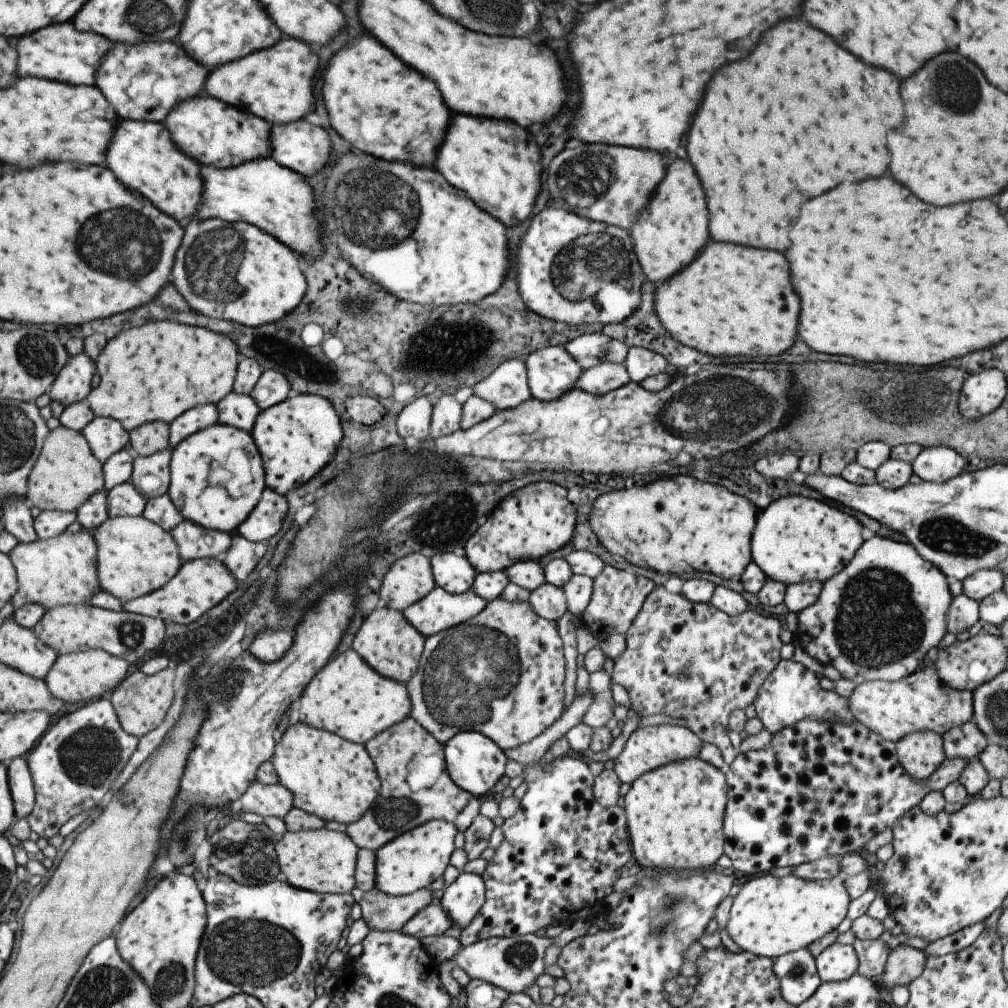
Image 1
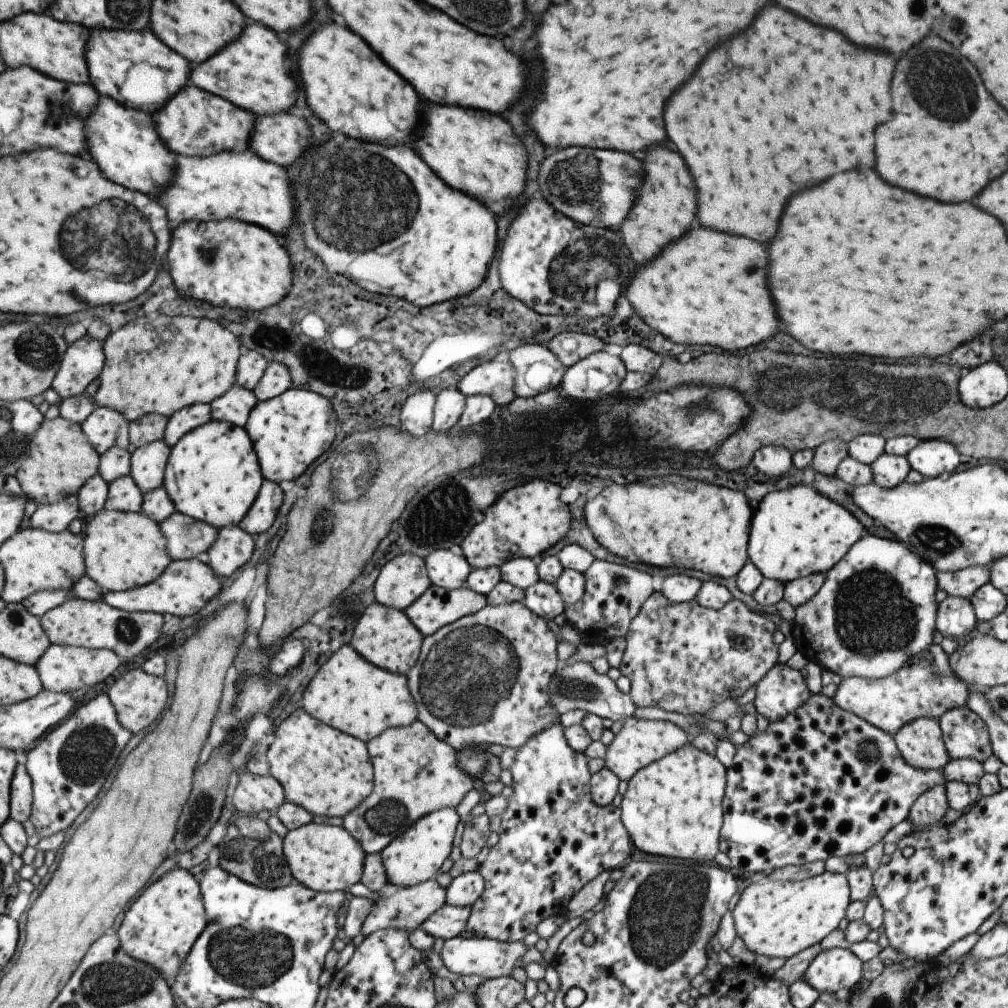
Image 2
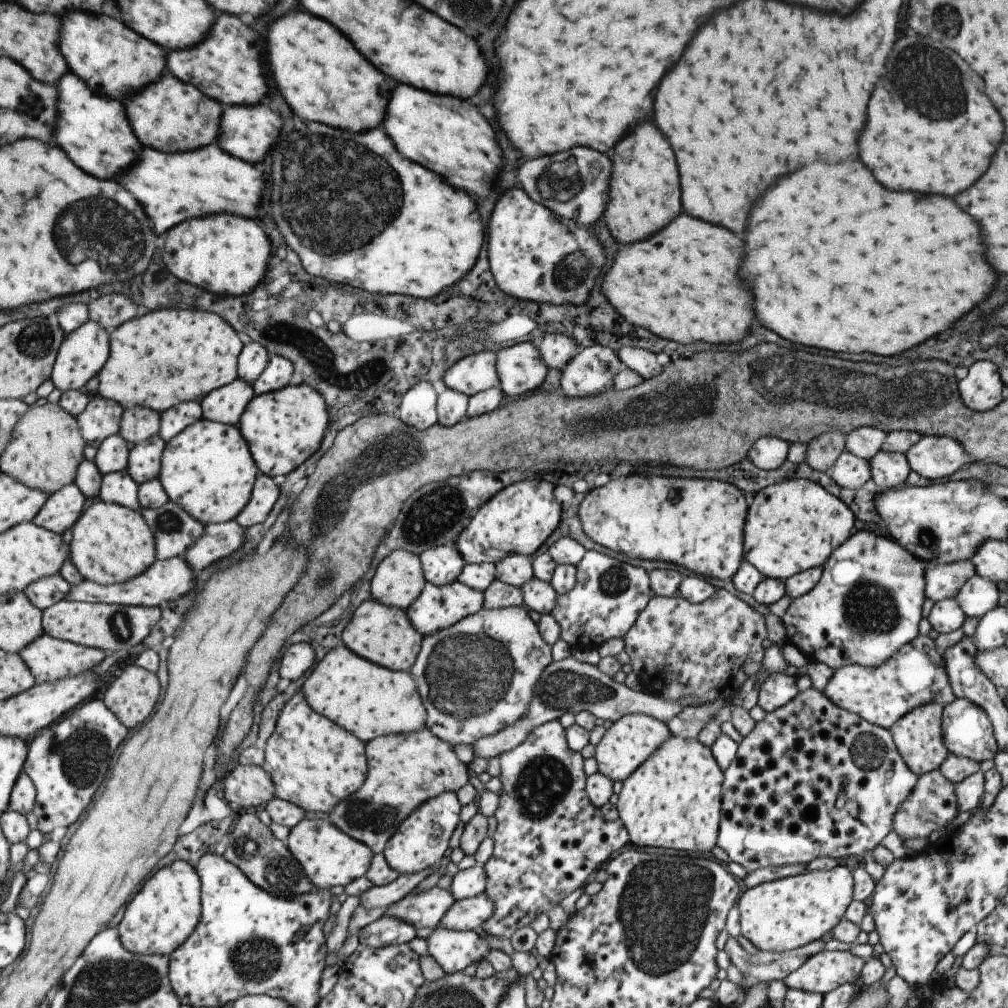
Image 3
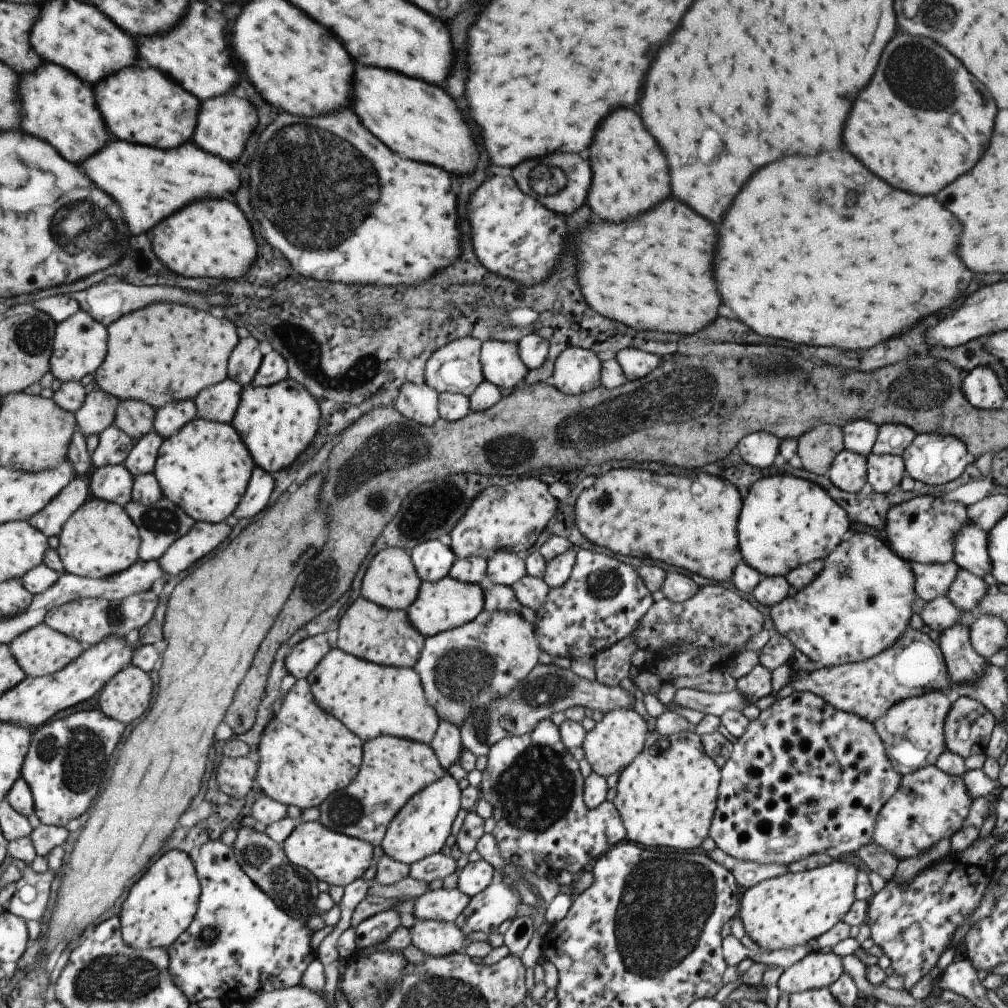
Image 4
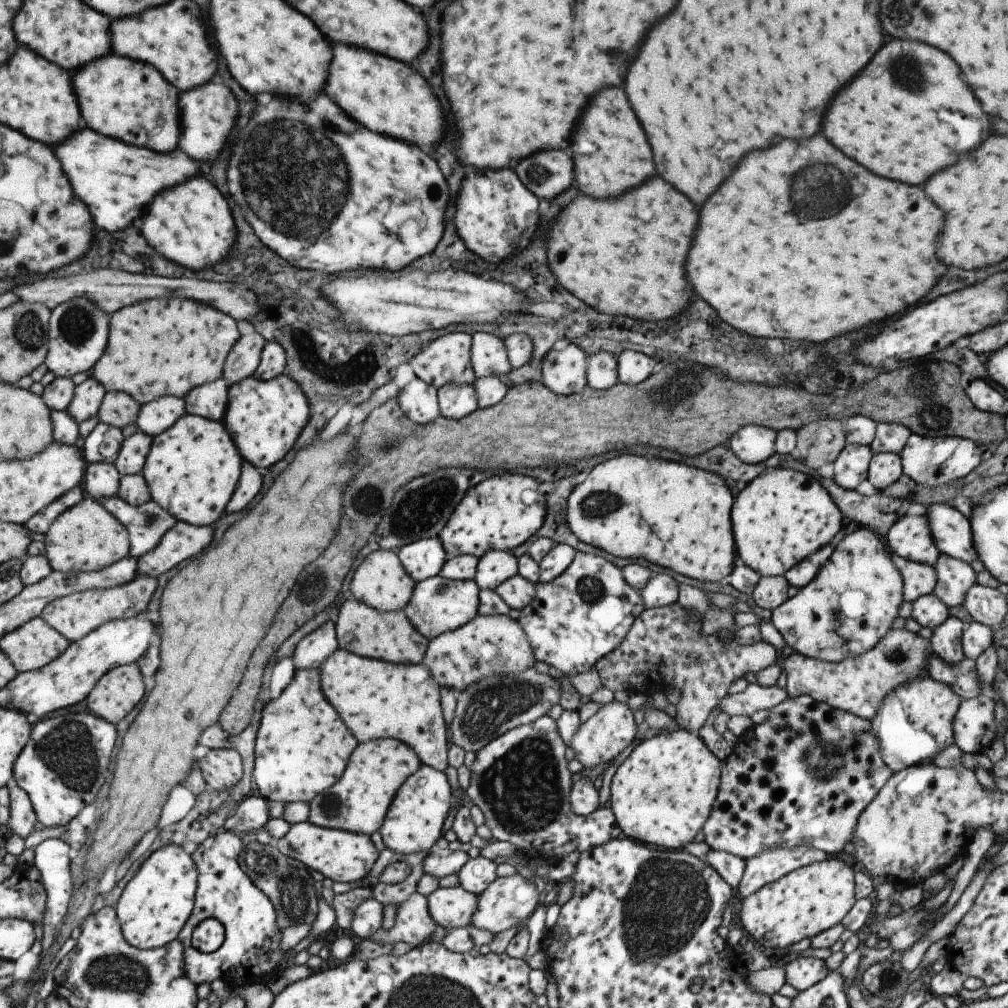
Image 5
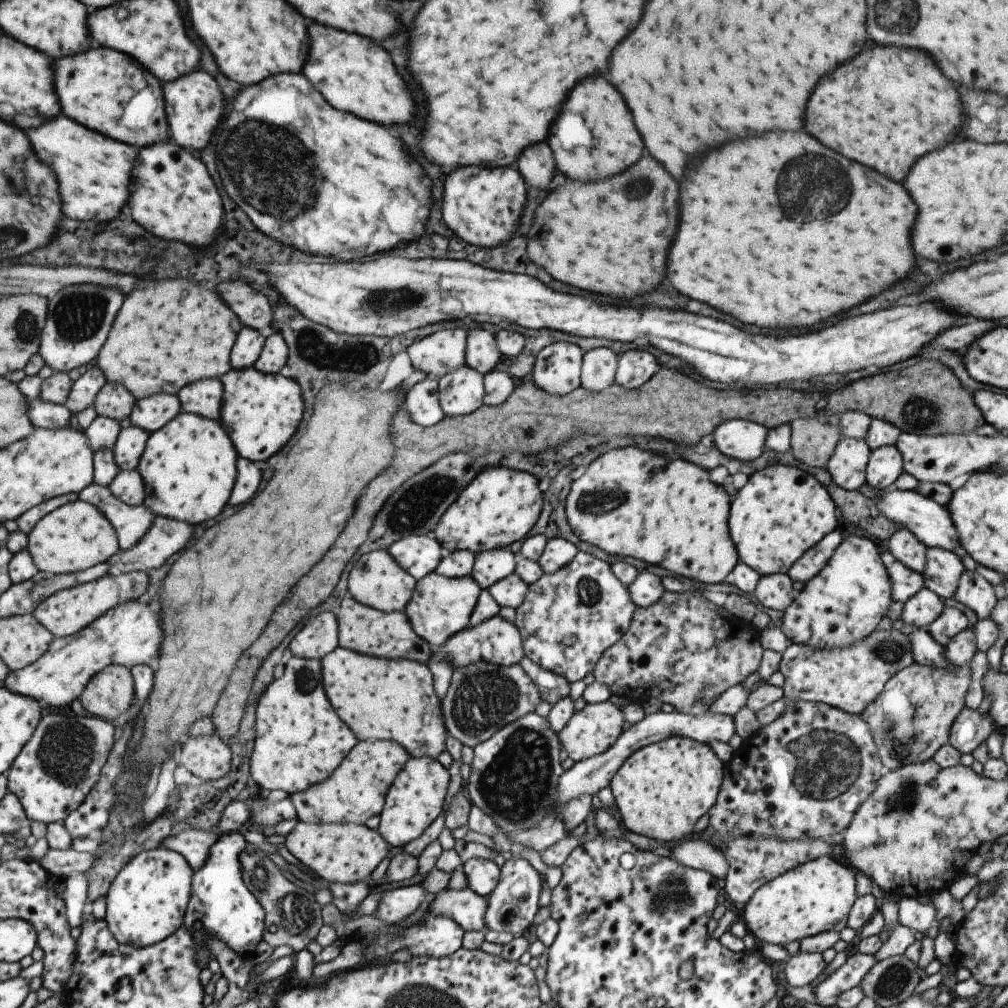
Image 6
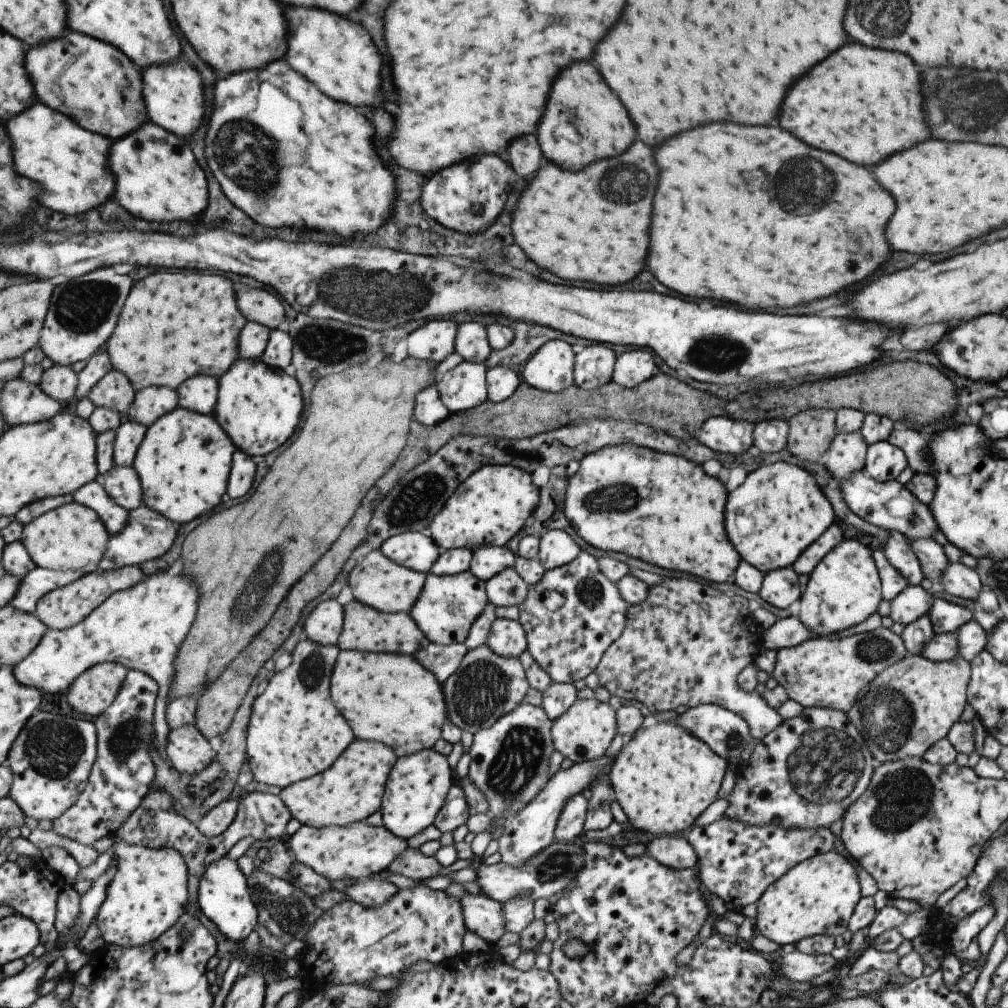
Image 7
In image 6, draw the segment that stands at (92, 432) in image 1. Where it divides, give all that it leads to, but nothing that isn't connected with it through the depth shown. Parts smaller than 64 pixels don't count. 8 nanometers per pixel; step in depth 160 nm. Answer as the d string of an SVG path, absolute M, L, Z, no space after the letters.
M97 366L86 368L83 375L79 376L71 386L71 392L66 402L63 404L74 415L81 410L85 410L87 406L91 406L95 400L95 396L106 380Z

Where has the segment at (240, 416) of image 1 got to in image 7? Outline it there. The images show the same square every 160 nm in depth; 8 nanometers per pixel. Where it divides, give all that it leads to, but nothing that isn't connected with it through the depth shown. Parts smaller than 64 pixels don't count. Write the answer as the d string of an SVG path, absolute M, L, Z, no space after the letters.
M193 376L179 384L178 406L198 412L202 415L212 415L217 398L218 380L207 376Z

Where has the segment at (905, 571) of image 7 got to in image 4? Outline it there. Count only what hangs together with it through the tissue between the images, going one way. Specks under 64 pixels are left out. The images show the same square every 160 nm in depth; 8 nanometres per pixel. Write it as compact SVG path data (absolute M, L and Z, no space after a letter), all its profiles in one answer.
M919 495L894 504L885 517L885 536L888 547L908 563L946 563L954 558L954 540L961 527L971 524L966 506L945 502L939 497Z

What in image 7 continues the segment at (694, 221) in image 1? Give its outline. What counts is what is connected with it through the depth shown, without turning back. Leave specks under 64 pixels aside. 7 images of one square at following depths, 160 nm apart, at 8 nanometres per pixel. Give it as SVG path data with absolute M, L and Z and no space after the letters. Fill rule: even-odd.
M573 62L553 82L543 118L537 126L537 142L543 156L564 170L580 170L600 158L621 154L633 141L635 128L621 106L621 102L599 76L589 62ZM587 114L587 124L581 116ZM603 116L603 120L601 120Z

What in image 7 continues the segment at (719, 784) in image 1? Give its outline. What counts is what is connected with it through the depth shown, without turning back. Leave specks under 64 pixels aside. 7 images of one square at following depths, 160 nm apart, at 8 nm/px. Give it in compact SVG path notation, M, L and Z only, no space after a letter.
M666 721L637 729L626 737L617 755L613 756L606 776L614 793L613 799L626 815L627 828L657 837L680 836L693 827L696 818L717 798L717 790L727 767L728 761L717 756L704 742Z

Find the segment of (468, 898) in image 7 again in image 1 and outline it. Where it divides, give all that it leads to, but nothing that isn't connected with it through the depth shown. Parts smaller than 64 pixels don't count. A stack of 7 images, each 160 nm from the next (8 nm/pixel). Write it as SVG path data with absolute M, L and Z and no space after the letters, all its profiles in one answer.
M353 887L349 892L359 905L364 923L374 931L399 931L416 912L431 903L431 893L422 888L408 895L394 897L375 887L367 892Z

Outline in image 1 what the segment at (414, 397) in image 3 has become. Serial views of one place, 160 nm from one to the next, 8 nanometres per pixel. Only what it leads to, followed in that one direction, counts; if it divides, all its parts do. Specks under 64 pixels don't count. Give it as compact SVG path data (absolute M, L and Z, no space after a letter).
M427 396L415 397L412 402L397 411L397 434L402 438L425 439L430 432L430 416L433 402Z

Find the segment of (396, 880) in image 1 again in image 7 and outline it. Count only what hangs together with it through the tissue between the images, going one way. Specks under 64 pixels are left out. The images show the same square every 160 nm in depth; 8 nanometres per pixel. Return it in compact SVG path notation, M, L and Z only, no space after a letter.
M433 749L396 757L387 775L379 812L382 827L400 839L411 838L432 824L451 786L451 769L446 757Z

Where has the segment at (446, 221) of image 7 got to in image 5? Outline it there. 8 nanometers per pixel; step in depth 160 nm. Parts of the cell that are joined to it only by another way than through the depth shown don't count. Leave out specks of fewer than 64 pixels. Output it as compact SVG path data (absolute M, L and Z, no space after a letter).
M483 170L481 178L479 172L467 172L452 218L465 248L485 262L501 262L515 256L531 242L537 226L537 198L527 192L511 170Z

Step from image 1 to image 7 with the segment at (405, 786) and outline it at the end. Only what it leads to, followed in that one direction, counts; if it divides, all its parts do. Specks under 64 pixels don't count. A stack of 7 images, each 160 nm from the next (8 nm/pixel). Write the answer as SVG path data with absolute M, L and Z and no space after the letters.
M353 739L323 772L283 787L278 797L293 819L302 825L321 828L363 821L380 809L387 775L396 761L392 748L383 743Z

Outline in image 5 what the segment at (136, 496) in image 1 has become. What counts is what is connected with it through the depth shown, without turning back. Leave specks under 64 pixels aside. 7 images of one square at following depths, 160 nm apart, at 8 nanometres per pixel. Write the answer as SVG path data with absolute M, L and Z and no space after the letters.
M88 463L82 478L82 490L93 500L117 497L120 474L111 463Z

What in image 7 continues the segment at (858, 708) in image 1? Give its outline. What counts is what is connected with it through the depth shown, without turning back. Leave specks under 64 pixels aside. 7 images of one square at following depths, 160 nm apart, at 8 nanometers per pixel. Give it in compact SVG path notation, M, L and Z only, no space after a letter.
M878 627L844 638L811 637L776 651L771 676L785 689L788 699L802 707L819 707L846 713L863 687L877 681L878 674L907 654L899 635Z

